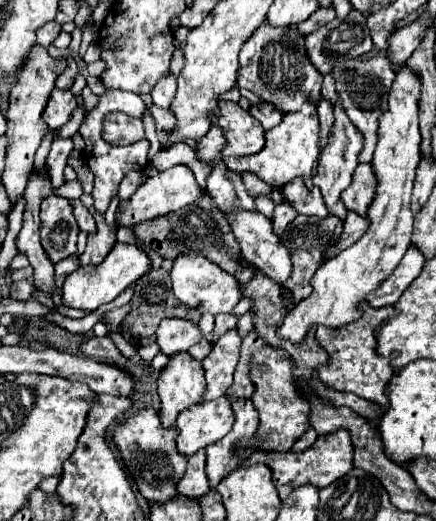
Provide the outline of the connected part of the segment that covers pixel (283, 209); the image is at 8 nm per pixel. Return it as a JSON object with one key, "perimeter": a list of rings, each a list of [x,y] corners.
{"perimeter":[[[278,204],[274,208],[274,214],[272,214],[272,226],[274,226],[274,232],[278,236],[282,236],[282,232],[286,230],[286,226],[294,220],[296,216],[296,210],[290,206],[290,204]]]}

